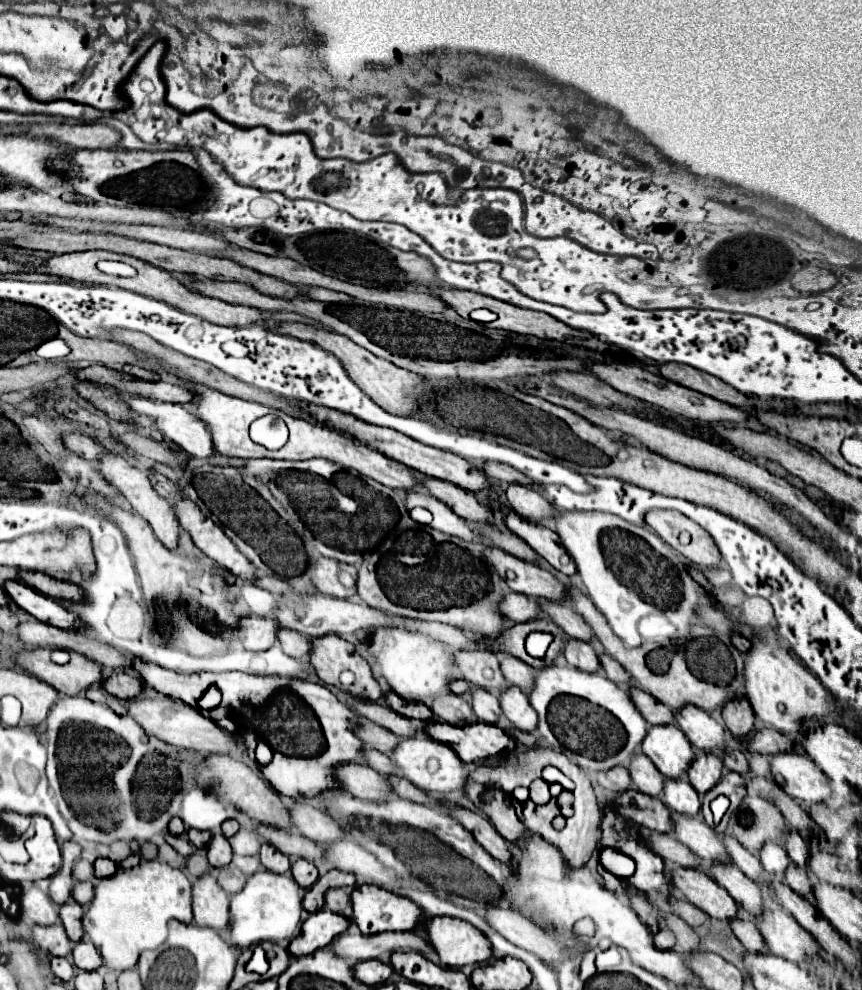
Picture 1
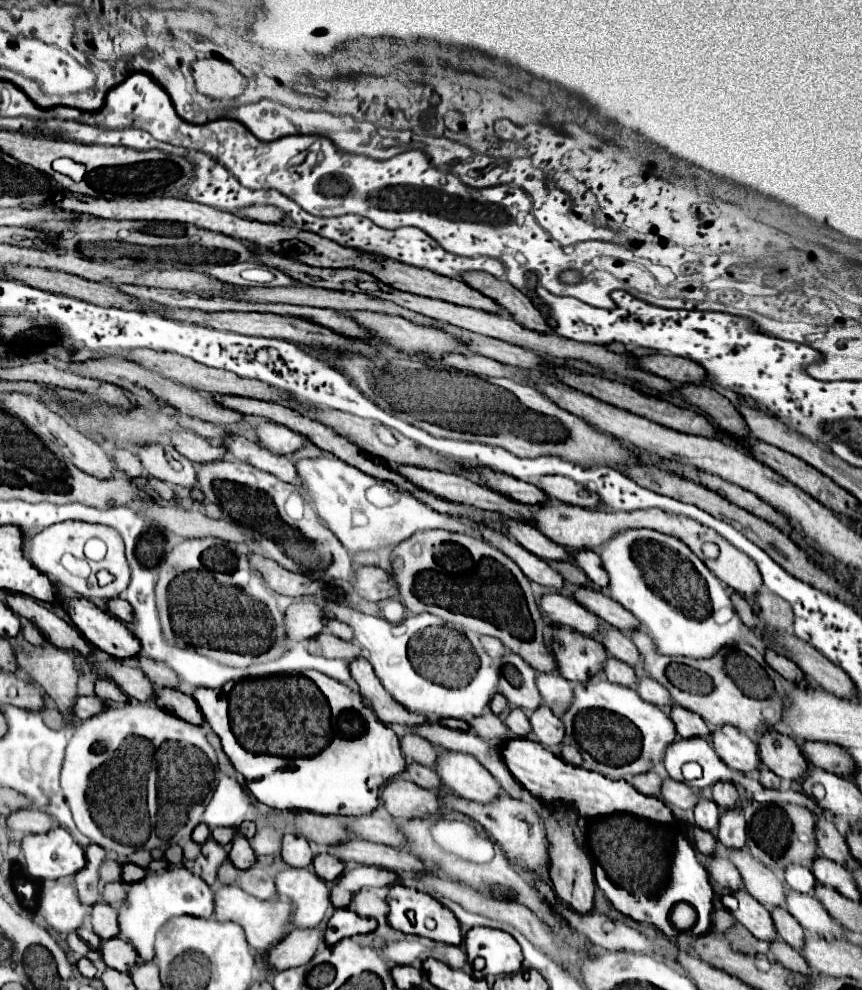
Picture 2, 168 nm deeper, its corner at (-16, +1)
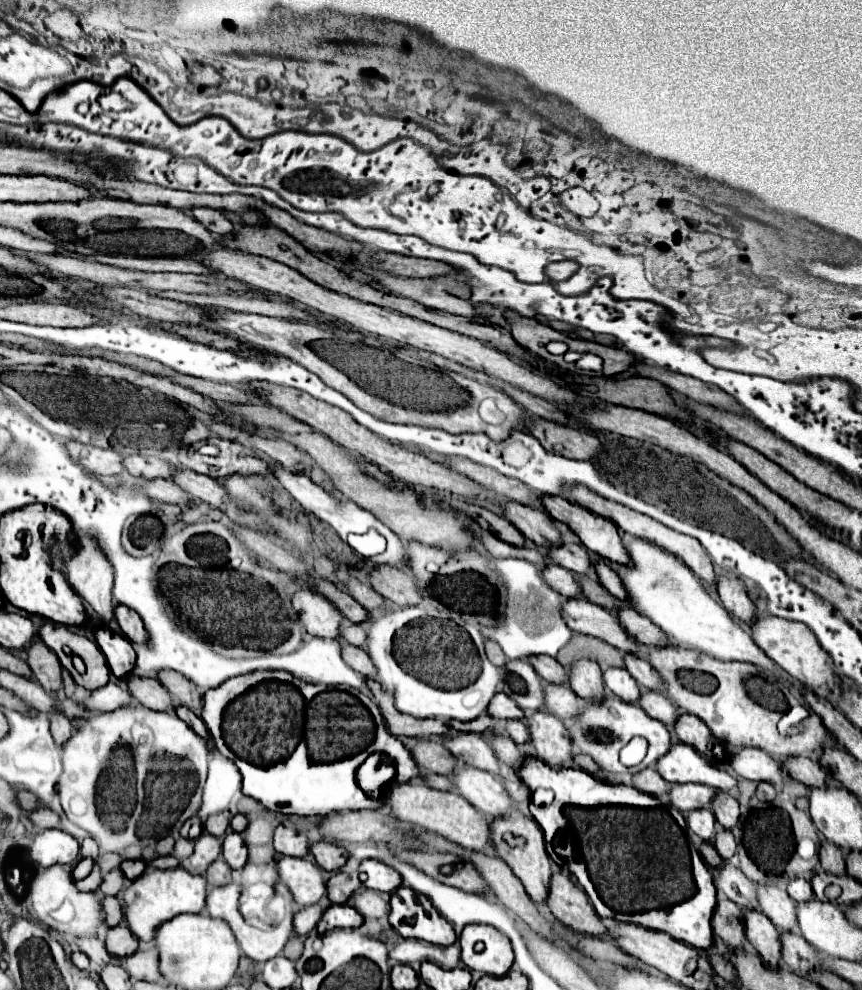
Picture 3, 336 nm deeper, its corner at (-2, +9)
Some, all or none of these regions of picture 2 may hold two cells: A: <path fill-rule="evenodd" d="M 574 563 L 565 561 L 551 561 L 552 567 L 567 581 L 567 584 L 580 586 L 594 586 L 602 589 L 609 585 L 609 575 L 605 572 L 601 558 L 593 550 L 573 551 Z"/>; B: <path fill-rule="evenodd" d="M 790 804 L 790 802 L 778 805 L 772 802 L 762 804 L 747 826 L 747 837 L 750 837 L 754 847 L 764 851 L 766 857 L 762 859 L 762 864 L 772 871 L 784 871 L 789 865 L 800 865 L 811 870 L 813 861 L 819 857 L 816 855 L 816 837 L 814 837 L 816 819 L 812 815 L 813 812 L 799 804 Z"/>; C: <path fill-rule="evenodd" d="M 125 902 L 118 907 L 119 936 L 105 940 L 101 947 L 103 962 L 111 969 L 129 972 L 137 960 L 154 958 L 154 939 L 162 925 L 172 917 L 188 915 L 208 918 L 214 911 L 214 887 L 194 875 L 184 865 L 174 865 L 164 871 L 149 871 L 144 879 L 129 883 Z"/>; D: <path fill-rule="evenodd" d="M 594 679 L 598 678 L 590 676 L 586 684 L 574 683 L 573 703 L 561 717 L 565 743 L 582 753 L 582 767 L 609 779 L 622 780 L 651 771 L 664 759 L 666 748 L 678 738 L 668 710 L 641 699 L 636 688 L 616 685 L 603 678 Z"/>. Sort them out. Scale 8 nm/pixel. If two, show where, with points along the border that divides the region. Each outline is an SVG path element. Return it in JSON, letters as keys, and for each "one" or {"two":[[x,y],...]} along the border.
{"A":{"two":[[573,563],[584,574],[593,585]]},"B":"one","C":{"two":[[119,936],[132,945],[139,957]]},"D":"one"}

